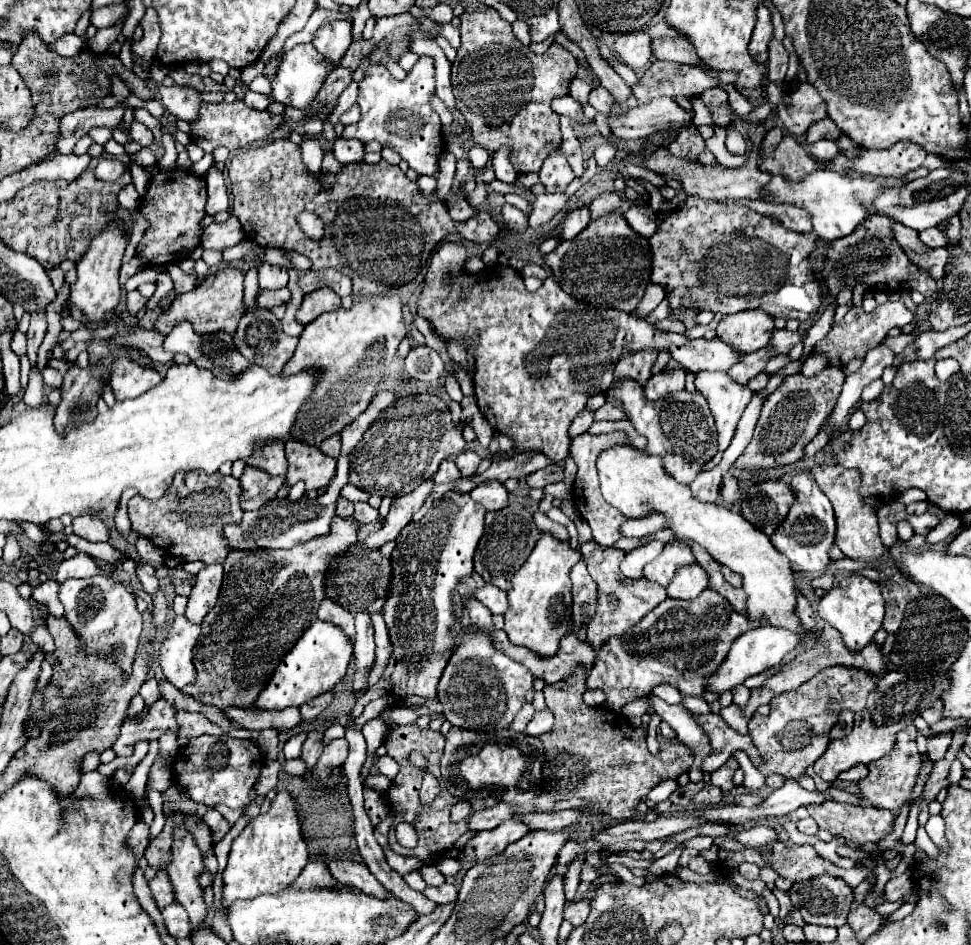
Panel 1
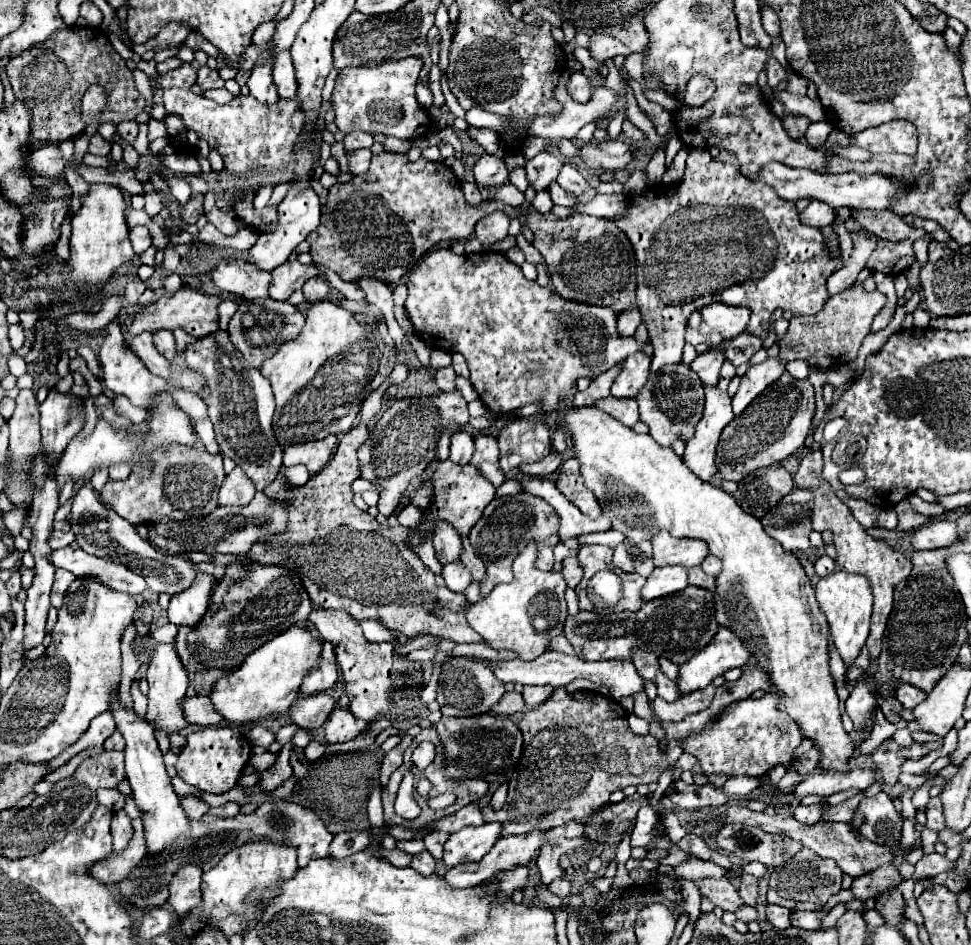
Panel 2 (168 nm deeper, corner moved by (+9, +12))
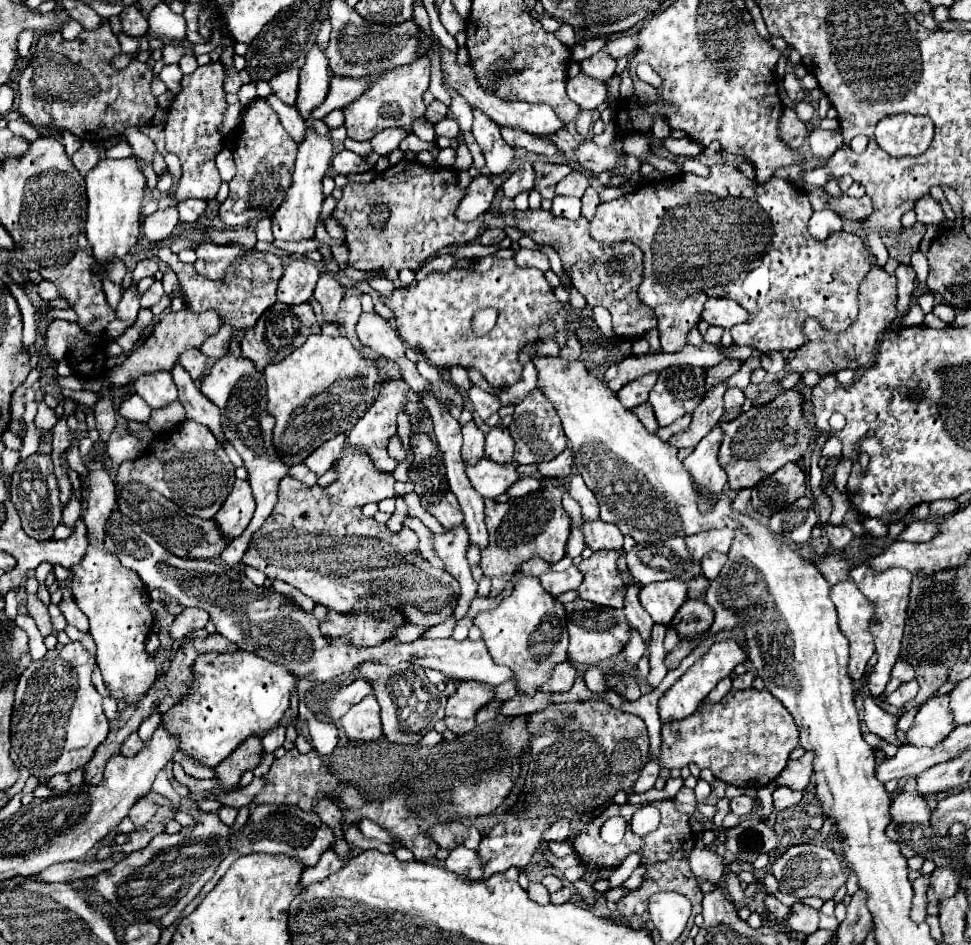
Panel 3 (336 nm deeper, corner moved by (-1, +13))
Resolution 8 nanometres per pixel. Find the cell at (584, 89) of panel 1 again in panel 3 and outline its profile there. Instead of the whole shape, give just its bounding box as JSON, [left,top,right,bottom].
[566,73,606,111]

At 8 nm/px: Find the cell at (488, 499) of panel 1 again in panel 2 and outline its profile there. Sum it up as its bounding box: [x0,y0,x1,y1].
[470,436,506,488]

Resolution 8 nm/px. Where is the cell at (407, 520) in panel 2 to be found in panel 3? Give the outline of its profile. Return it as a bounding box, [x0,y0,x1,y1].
[434,525,476,619]

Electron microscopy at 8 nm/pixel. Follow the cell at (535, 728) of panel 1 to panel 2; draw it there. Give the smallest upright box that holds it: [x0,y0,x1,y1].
[524,684,552,708]

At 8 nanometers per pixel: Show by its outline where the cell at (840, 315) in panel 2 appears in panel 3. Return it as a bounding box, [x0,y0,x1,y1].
[788,267,896,375]

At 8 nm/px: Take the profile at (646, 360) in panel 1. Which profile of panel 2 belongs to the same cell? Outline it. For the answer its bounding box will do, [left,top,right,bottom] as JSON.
[612,352,650,398]

